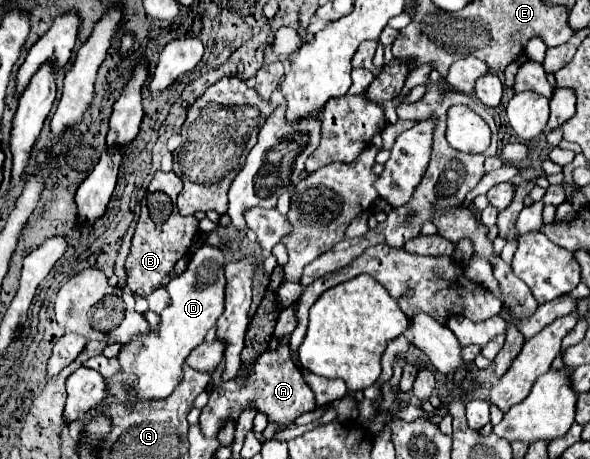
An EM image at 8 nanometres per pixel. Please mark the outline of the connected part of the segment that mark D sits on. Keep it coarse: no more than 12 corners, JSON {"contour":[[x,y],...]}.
{"contour":[[200,246],[166,284],[160,330],[116,356],[104,404],[162,400],[224,312],[224,254]]}

